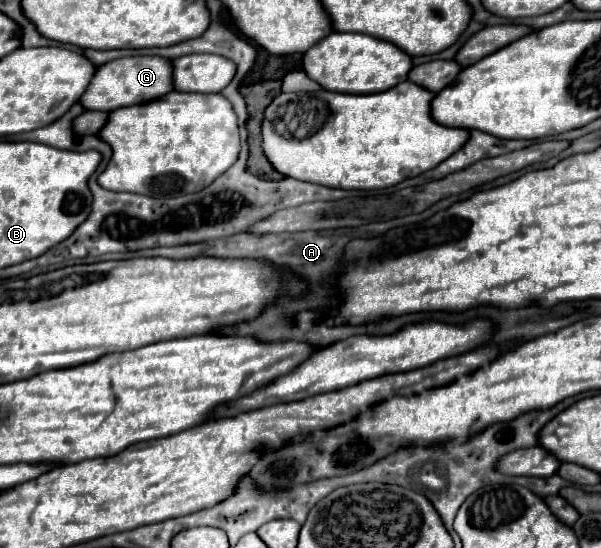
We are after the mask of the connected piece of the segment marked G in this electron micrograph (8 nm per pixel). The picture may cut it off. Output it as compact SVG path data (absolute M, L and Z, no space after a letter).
M130 56L106 62L96 68L88 88L80 96L80 104L86 110L112 112L122 106L142 104L148 100L156 100L172 90L172 64L160 56Z

